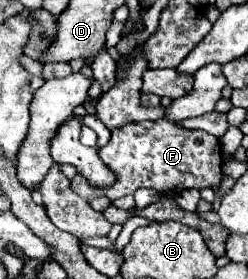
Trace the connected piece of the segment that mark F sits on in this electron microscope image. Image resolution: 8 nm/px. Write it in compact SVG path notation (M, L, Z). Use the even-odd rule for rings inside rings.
M161 119L161 121L141 121L141 123L129 123L121 129L115 129L111 133L111 141L99 149L99 157L101 161L115 173L115 183L111 187L99 189L99 187L91 187L88 181L81 175L77 174L71 180L71 189L83 197L87 203L91 203L95 197L109 197L111 201L125 197L125 195L133 195L137 189L147 187L147 189L157 189L159 193L179 193L183 189L205 189L205 187L217 187L223 179L221 173L221 163L223 163L223 155L221 155L221 143L217 137L209 135L207 131L201 129L185 129L179 127L173 121Z

